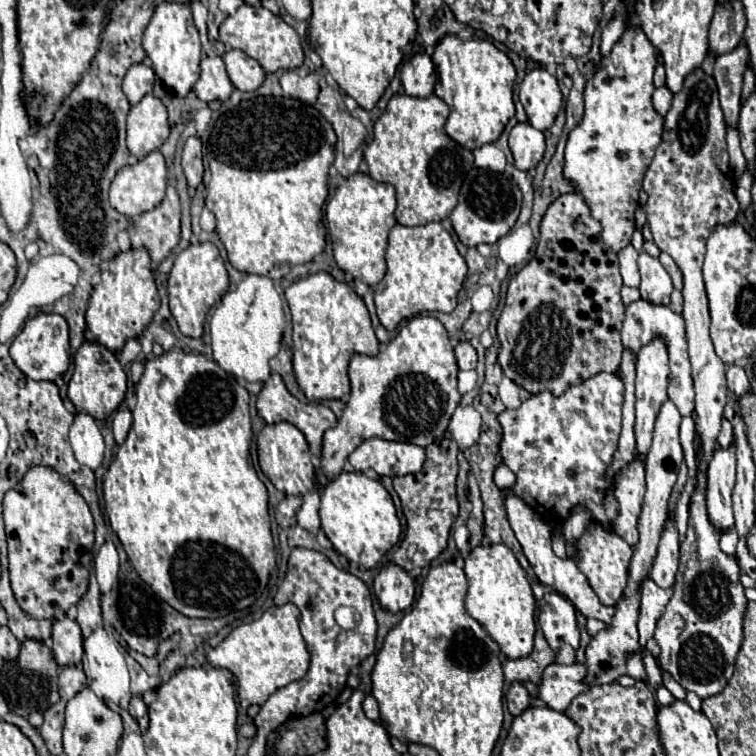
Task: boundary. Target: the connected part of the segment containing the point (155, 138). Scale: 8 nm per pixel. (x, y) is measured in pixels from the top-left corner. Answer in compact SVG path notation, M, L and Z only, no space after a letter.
M153 93L145 95L127 115L127 147L131 155L143 159L159 149L169 137L167 107Z

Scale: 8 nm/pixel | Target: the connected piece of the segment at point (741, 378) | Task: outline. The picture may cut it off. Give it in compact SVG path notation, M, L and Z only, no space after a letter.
M731 365L727 369L727 385L729 385L729 391L739 395L739 397L743 397L749 391L749 379L747 379L743 367Z

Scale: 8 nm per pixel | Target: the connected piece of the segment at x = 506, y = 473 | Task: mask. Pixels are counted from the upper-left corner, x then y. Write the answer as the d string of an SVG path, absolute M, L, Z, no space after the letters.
M499 463L495 469L495 483L497 483L497 487L513 487L515 475L503 463Z

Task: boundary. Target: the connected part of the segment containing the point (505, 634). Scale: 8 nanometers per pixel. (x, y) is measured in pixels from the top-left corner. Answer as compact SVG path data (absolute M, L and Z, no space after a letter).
M479 545L465 557L465 575L469 581L465 609L491 635L509 659L521 659L533 649L535 635L535 599L527 573L505 545Z

